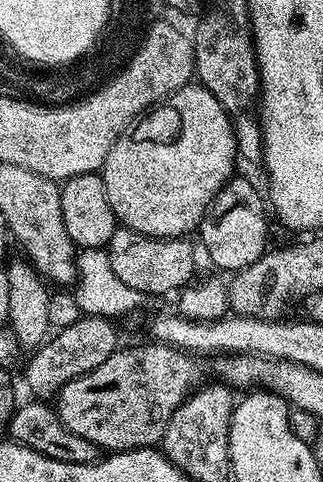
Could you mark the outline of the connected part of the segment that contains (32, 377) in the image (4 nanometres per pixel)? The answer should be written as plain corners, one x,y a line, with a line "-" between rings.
81,314
78,321
74,321
74,325
66,325
59,328
47,341
40,344
31,352
32,360
23,368
24,379
28,382
28,387
33,391
35,398
40,401
48,401
60,394
60,390
64,388
70,381
74,381
78,377
82,377
86,373
90,373
94,369
98,369
98,365
102,365
102,361
106,361
106,357
110,357
110,353
114,353
121,346
122,340
116,332
117,324
113,320
106,319
102,315
86,315

